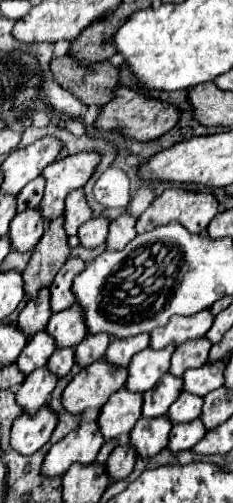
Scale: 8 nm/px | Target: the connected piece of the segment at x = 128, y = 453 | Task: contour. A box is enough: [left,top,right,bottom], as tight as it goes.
[106,444,136,480]

